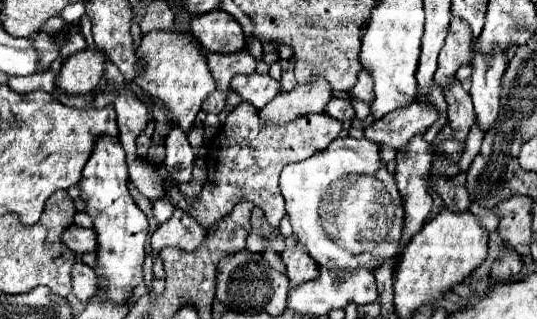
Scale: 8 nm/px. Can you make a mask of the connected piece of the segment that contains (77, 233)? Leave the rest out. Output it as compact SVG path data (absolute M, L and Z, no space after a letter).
M71 225L63 233L63 243L77 255L95 253L97 251L97 233L93 229L83 229L83 227Z

